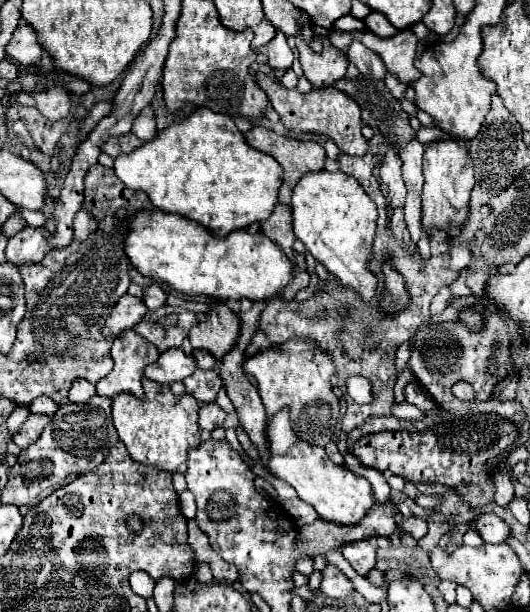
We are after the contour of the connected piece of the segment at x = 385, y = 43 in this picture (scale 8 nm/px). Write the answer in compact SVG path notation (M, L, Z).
M334 30L334 32L330 32L328 38L340 50L346 50L350 40L360 40L366 48L376 52L382 58L382 62L386 64L388 72L394 74L406 86L410 86L414 80L418 80L418 76L422 76L422 72L418 72L414 66L418 38L412 34L412 30L402 30L392 38L378 38L368 30L350 32L350 34Z

